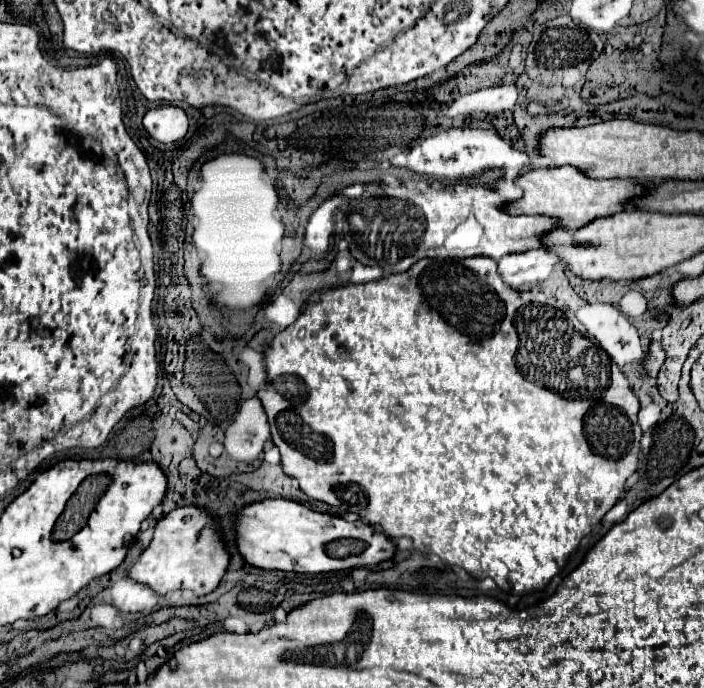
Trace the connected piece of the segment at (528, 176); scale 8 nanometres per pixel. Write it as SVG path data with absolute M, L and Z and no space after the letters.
M555 167L555 169L535 169L519 175L513 181L523 189L521 199L507 201L503 205L505 213L515 215L545 215L557 219L565 229L579 229L589 221L605 215L623 211L623 203L635 195L643 193L643 185L635 179L589 179L575 167Z

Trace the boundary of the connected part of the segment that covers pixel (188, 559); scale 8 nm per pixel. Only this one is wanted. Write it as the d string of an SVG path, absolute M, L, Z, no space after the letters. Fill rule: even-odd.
M185 505L173 509L157 523L151 545L131 567L129 575L159 595L167 595L175 589L191 589L195 595L207 595L219 585L227 567L229 551L223 543L217 519L199 505Z

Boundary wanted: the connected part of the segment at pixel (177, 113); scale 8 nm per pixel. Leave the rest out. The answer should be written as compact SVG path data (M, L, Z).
M161 105L149 109L143 117L143 125L147 133L161 143L175 143L187 133L187 115L181 107Z

